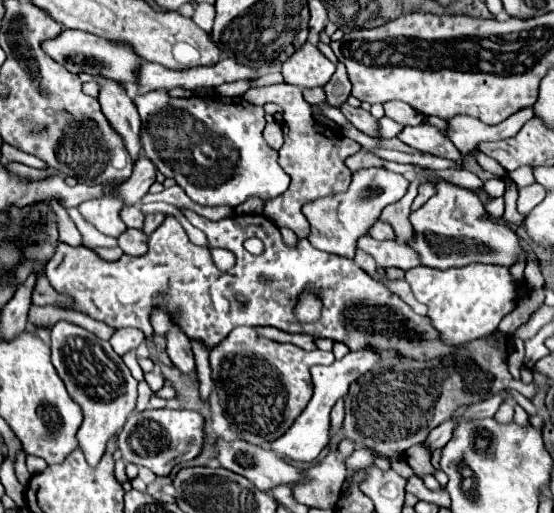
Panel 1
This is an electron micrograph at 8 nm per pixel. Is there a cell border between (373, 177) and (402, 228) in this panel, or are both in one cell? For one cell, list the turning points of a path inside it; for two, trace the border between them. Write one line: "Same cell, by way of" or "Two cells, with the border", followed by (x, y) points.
Two cells, with the border (378, 221), (382, 210), (386, 206), (398, 202), (398, 200), (401, 200), (406, 195), (410, 178)

